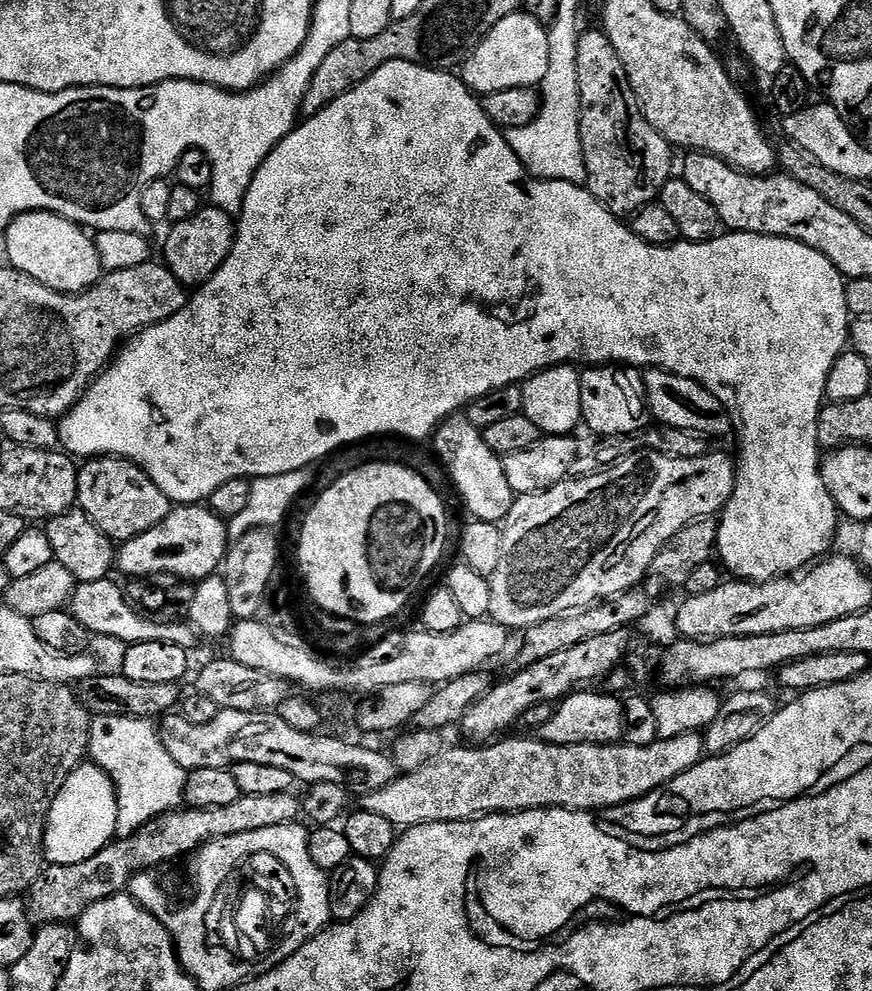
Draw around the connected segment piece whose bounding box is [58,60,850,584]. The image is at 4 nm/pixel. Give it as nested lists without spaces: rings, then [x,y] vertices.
[[[401,60],[386,62],[386,66],[374,70],[374,74],[370,74],[370,78],[366,78],[357,88],[352,88],[346,94],[342,94],[337,100],[330,102],[330,106],[318,110],[318,114],[297,123],[292,133],[280,141],[280,145],[265,158],[262,166],[258,166],[258,170],[250,182],[250,190],[246,190],[246,198],[236,226],[236,241],[226,262],[222,262],[220,269],[205,284],[199,285],[189,295],[188,304],[182,306],[182,310],[178,310],[178,314],[166,318],[166,322],[144,329],[143,332],[131,337],[119,349],[118,355],[112,363],[92,381],[92,385],[84,393],[84,397],[59,421],[60,444],[65,453],[76,458],[81,458],[80,456],[84,456],[83,458],[115,456],[121,460],[130,460],[159,486],[162,494],[166,494],[173,505],[200,504],[207,501],[208,497],[214,494],[214,490],[218,490],[218,486],[223,486],[225,482],[247,480],[258,476],[273,476],[274,474],[290,474],[290,470],[310,468],[319,465],[319,460],[326,459],[331,452],[336,452],[339,448],[346,447],[347,444],[356,444],[359,440],[368,440],[371,436],[405,436],[408,440],[424,440],[428,436],[429,439],[449,416],[457,415],[461,410],[467,409],[468,405],[473,404],[478,398],[511,384],[523,385],[524,381],[529,380],[534,373],[547,368],[557,368],[560,364],[576,366],[581,360],[581,365],[584,366],[631,366],[636,370],[664,368],[670,374],[678,374],[682,378],[698,382],[706,390],[710,390],[710,394],[714,394],[714,398],[718,398],[718,402],[722,402],[724,409],[732,415],[734,437],[736,436],[737,442],[740,443],[740,456],[738,455],[736,485],[732,491],[732,498],[718,516],[716,552],[718,560],[720,556],[721,562],[733,572],[731,575],[735,579],[762,584],[766,580],[784,578],[789,574],[799,573],[801,570],[815,565],[817,561],[827,557],[833,551],[832,543],[836,540],[838,509],[832,500],[830,490],[826,490],[824,475],[820,472],[822,445],[819,440],[819,414],[826,405],[827,378],[830,377],[831,367],[850,344],[850,313],[846,306],[845,283],[846,278],[837,270],[834,262],[830,262],[830,258],[826,258],[821,252],[811,248],[809,244],[803,244],[801,240],[787,240],[785,236],[759,236],[753,232],[729,231],[727,234],[717,236],[715,240],[705,240],[703,244],[681,242],[670,248],[659,248],[648,244],[642,238],[635,236],[631,227],[615,212],[608,211],[604,205],[597,202],[587,187],[561,180],[537,180],[536,177],[529,176],[528,171],[522,166],[518,154],[514,154],[514,150],[508,145],[507,135],[490,122],[490,118],[484,112],[483,103],[477,99],[472,89],[464,83],[459,75],[438,68],[423,68],[420,64],[411,64]]]

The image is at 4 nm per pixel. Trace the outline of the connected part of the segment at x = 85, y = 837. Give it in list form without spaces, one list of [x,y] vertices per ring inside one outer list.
[[[85,762],[66,778],[58,798],[52,803],[48,826],[44,832],[44,854],[48,864],[70,866],[94,858],[98,850],[111,844],[117,835],[118,798],[114,782],[97,764]]]

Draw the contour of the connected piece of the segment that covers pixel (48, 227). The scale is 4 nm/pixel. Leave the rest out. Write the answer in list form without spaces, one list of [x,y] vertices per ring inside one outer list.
[[[25,212],[8,227],[8,260],[22,274],[30,274],[55,292],[84,292],[100,281],[100,256],[91,235],[81,225],[52,212]]]

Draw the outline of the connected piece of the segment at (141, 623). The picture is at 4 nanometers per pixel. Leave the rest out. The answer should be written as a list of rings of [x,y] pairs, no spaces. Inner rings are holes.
[[[115,579],[99,580],[98,582],[77,583],[72,592],[70,611],[82,626],[93,637],[109,636],[112,640],[121,640],[121,645],[127,646],[138,642],[170,642],[174,646],[195,649],[198,633],[191,623],[161,622],[151,615],[145,614],[128,599],[127,591],[115,584]]]

